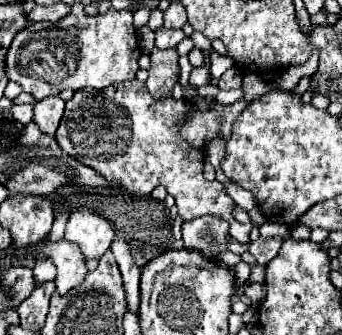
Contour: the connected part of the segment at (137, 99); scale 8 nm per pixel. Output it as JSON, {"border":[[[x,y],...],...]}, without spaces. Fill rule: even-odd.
{"border":[[[314,50],[304,65],[286,69],[276,78],[274,84],[266,84],[258,74],[246,74],[242,86],[244,102],[240,100],[230,106],[214,102],[206,110],[200,110],[186,100],[174,100],[172,96],[156,100],[146,86],[140,86],[136,82],[118,82],[106,86],[104,90],[82,88],[76,90],[74,96],[66,102],[62,122],[56,130],[56,140],[66,154],[90,166],[94,172],[104,176],[106,182],[118,182],[126,192],[136,196],[148,196],[156,186],[164,186],[168,194],[176,198],[178,214],[182,216],[182,220],[204,214],[220,216],[230,224],[232,236],[238,242],[248,244],[252,226],[244,226],[234,220],[232,210],[236,208],[236,202],[228,196],[224,184],[218,180],[208,182],[204,178],[202,148],[206,148],[206,144],[210,144],[216,136],[228,142],[232,136],[232,128],[248,102],[260,98],[272,88],[284,88],[290,92],[302,77],[316,72],[318,64],[319,52]],[[194,144],[198,144],[198,148]]]}

